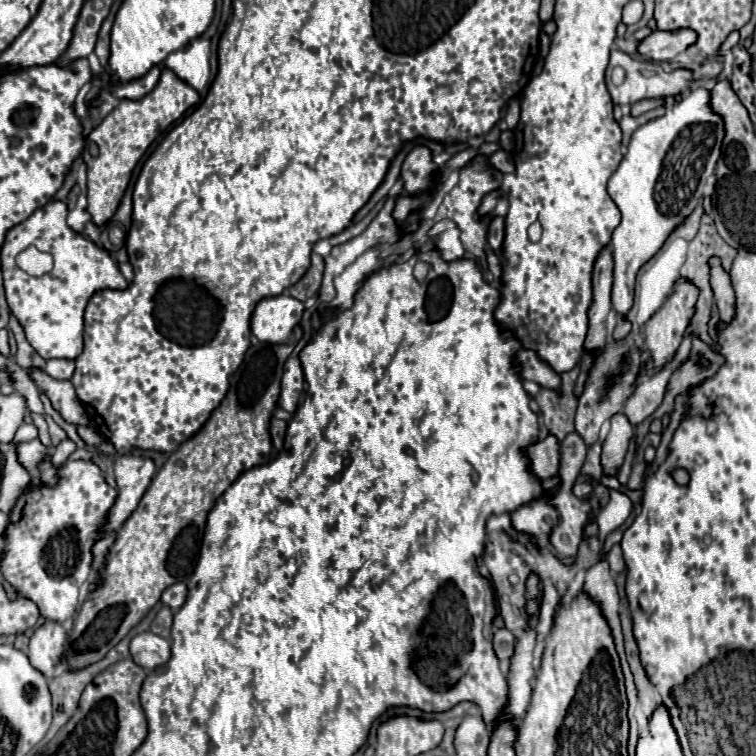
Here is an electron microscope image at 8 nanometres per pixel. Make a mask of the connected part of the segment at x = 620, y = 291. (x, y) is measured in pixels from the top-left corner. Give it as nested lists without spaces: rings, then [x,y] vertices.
[[[697,88],[673,106],[667,108],[667,112],[659,118],[649,120],[647,124],[639,126],[631,142],[627,146],[627,154],[623,156],[623,162],[619,168],[613,172],[609,178],[609,196],[621,210],[621,224],[613,232],[611,248],[613,248],[613,262],[615,262],[615,272],[613,272],[613,308],[617,310],[617,328],[613,332],[613,338],[623,338],[629,334],[631,324],[623,320],[625,312],[633,306],[633,286],[635,286],[635,276],[637,270],[663,246],[667,236],[675,226],[679,226],[695,208],[697,200],[703,196],[703,188],[707,178],[715,172],[715,164],[721,156],[721,142],[725,136],[725,126],[723,118],[713,112],[711,108],[711,92],[707,88]]]

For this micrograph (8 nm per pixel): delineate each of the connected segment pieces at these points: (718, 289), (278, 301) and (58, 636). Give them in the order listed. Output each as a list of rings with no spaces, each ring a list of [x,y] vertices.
[[[711,258],[711,288],[715,292],[715,302],[721,314],[721,322],[729,324],[735,314],[735,292],[729,280],[729,274],[721,268],[719,258]]]
[[[287,294],[263,298],[251,316],[251,332],[259,342],[287,344],[295,324],[303,316],[303,310],[303,302]]]
[[[47,620],[31,636],[31,642],[29,642],[31,664],[47,678],[51,678],[57,662],[61,660],[65,642],[67,642],[65,628],[59,622]]]

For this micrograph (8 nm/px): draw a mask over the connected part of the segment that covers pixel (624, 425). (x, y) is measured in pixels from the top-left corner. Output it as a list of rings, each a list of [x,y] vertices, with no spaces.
[[[621,414],[611,418],[611,430],[603,442],[603,474],[617,474],[623,464],[623,456],[627,452],[629,440],[633,436],[633,426]]]

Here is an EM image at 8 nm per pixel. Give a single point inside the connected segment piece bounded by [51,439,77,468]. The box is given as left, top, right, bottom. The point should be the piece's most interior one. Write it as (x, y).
(66, 447)

